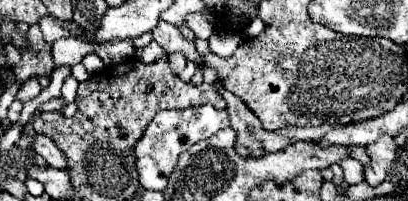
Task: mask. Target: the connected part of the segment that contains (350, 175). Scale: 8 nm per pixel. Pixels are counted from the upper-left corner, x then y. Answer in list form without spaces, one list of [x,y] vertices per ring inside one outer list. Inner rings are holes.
[[[345,157],[345,161],[339,161],[339,167],[343,169],[347,185],[357,185],[359,181],[363,181],[363,165],[357,159]]]

